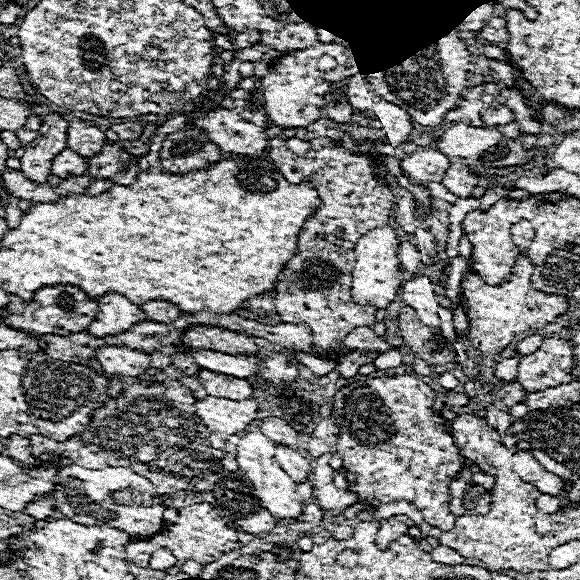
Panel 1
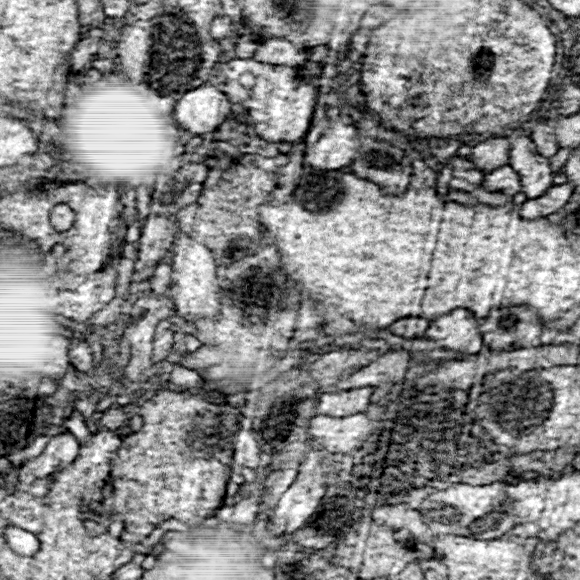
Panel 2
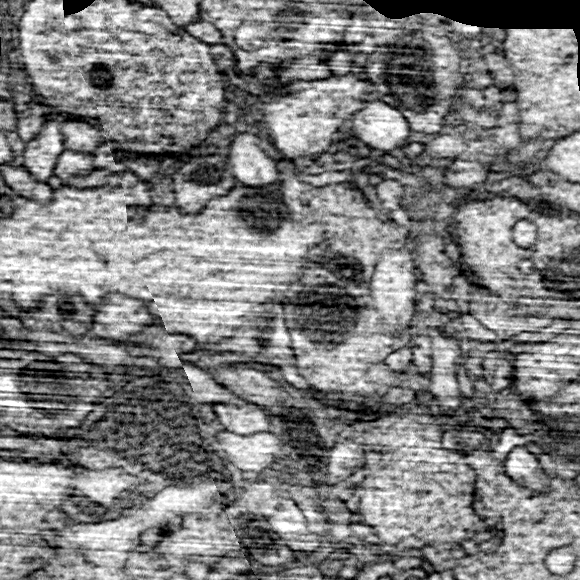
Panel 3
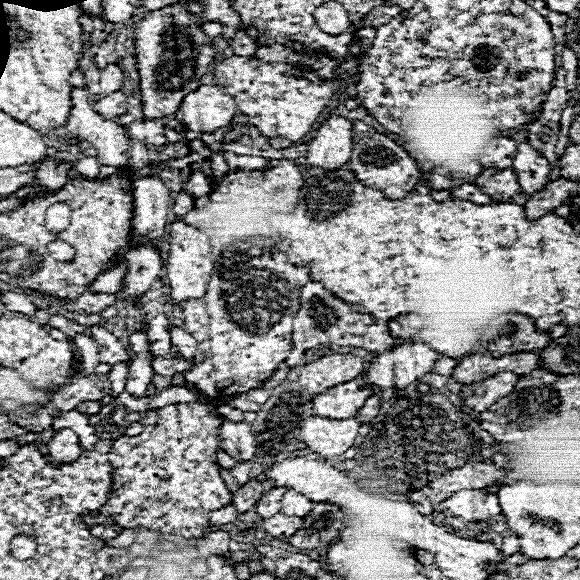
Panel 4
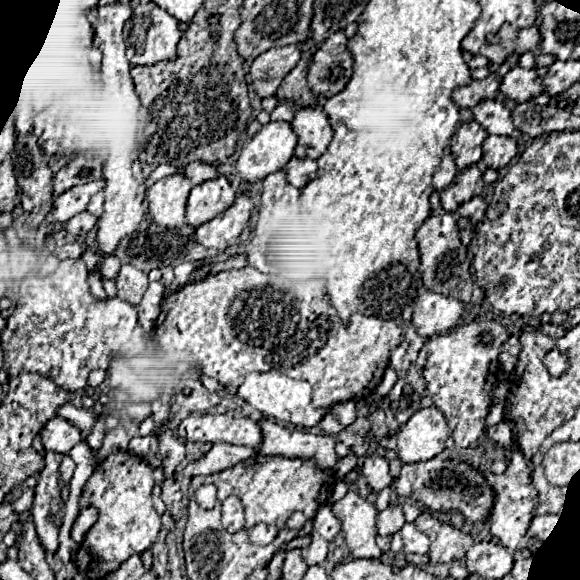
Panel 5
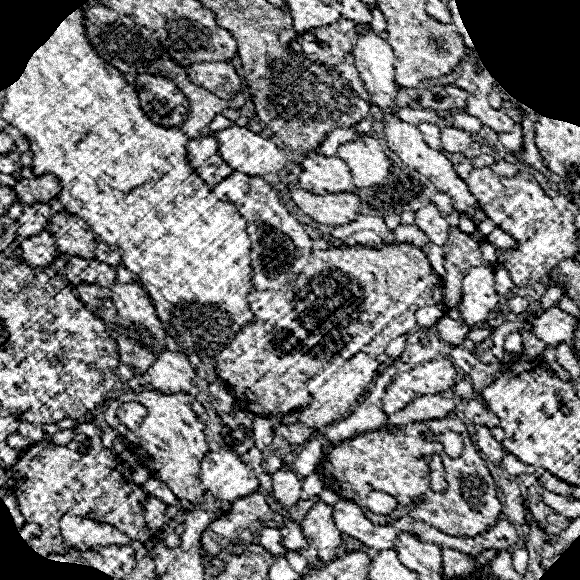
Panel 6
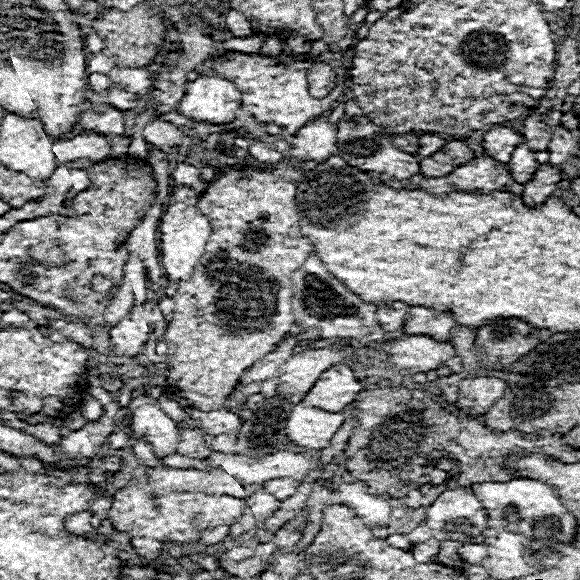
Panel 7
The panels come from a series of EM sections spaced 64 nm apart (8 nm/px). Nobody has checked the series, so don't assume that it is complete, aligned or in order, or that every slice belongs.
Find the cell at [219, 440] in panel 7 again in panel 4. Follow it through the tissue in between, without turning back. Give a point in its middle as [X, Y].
[243, 473]

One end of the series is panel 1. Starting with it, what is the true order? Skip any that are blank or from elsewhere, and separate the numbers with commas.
1, 2, 3, 4, 5, 6, 7

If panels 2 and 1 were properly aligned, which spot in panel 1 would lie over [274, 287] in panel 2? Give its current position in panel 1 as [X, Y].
[299, 271]

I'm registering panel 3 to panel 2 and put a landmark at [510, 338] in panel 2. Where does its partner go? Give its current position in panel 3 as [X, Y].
[64, 321]

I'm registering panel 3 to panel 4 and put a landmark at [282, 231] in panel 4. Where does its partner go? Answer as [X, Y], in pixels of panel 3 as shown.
[302, 248]

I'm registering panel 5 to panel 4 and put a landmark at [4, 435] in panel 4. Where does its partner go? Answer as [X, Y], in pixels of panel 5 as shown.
[43, 496]

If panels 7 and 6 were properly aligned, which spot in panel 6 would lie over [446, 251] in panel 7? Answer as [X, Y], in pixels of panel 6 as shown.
[150, 204]

